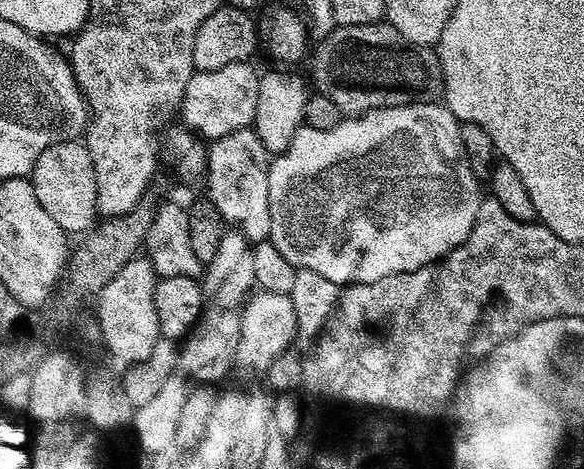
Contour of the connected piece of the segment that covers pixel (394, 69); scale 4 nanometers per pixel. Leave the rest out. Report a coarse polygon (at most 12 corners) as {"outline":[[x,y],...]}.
{"outline":[[382,20],[337,26],[312,55],[342,115],[435,102],[436,49]]}

